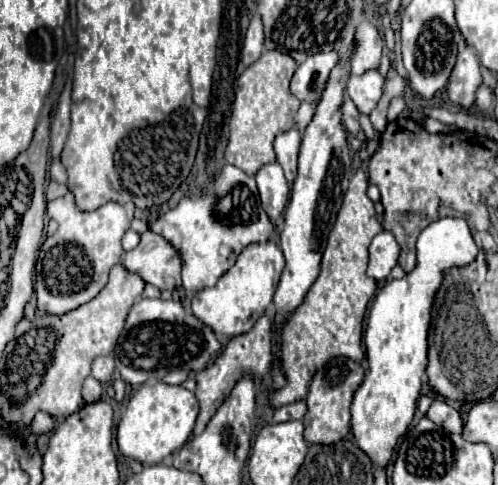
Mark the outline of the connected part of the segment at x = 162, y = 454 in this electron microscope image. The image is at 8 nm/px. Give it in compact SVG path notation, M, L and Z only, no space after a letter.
M160 380L142 384L138 392L130 398L126 412L122 414L122 420L118 424L116 432L118 450L124 456L142 462L144 466L156 464L168 458L178 448L182 448L182 444L192 434L196 416L198 416L198 400L194 392L186 390L184 386L166 384Z

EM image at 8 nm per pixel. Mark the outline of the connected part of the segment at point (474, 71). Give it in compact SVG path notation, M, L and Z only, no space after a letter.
M466 46L464 52L458 54L454 72L448 84L448 96L462 108L470 108L476 100L476 90L482 84L480 76L480 60L472 46Z

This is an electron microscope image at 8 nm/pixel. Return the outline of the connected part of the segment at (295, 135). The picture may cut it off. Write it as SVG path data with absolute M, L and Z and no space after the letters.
M290 130L284 132L276 138L274 142L274 152L278 158L278 164L284 168L286 172L286 180L288 184L294 182L296 178L296 164L298 164L298 150L300 150L300 142L302 142L302 132L300 130Z

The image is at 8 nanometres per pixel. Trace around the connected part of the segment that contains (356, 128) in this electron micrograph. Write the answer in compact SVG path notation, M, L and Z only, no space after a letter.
M344 94L344 102L342 102L342 122L348 128L350 134L360 132L360 124L358 124L358 108L354 106L354 102L350 100L348 94Z

